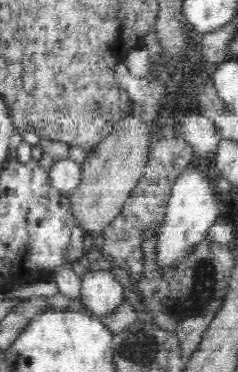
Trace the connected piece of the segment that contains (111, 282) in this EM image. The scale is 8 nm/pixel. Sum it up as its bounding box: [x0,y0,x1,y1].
[80,270,123,317]

